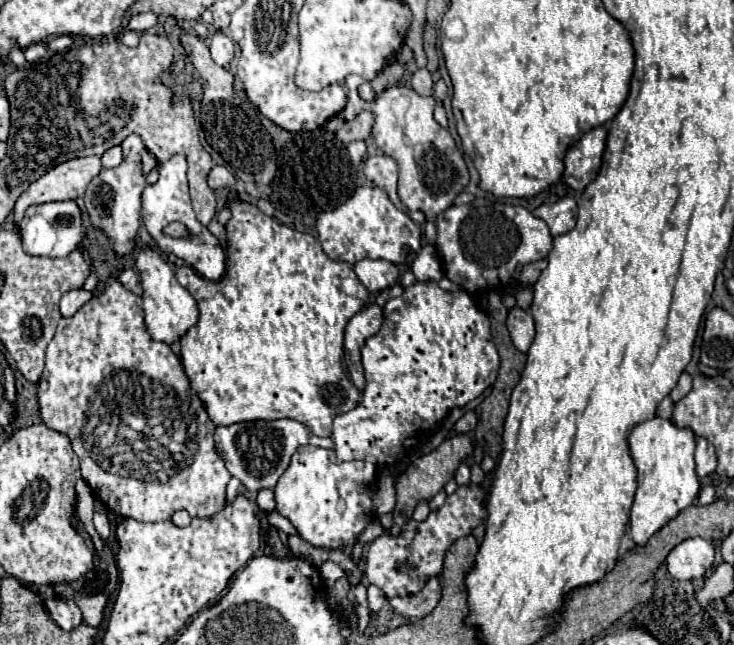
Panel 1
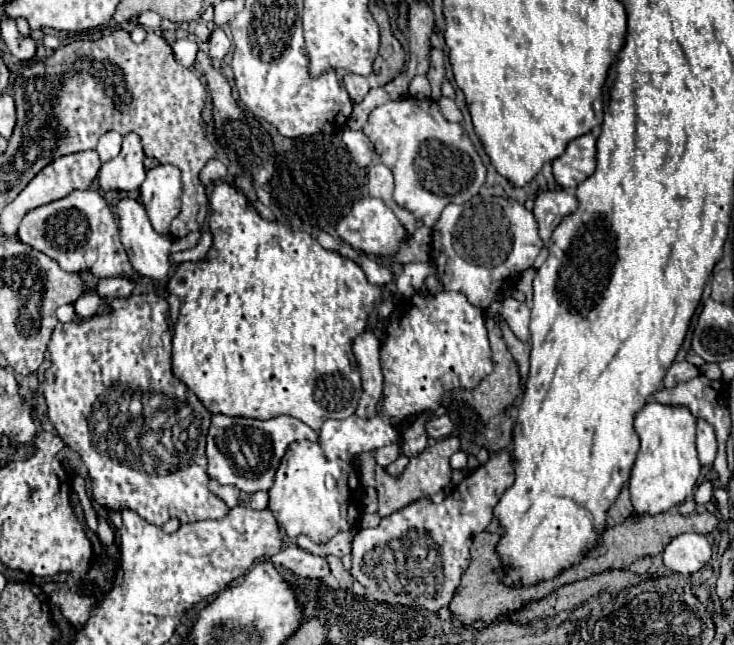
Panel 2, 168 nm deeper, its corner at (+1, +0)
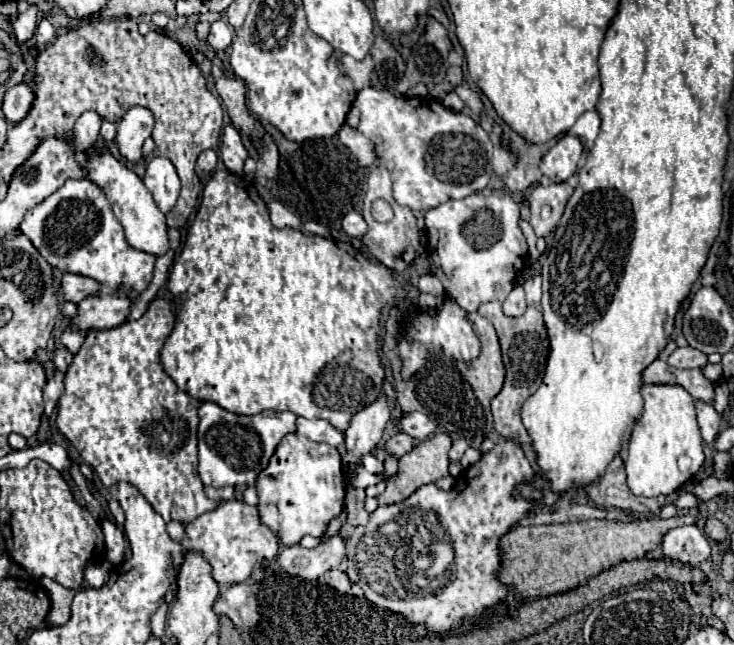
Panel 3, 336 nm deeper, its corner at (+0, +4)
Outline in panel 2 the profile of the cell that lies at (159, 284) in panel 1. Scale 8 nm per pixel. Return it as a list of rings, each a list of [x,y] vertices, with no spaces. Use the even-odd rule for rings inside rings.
[[[125,197],[121,201],[117,201],[117,219],[119,219],[119,233],[121,233],[121,243],[129,255],[131,265],[135,267],[135,271],[143,277],[155,279],[155,281],[163,281],[169,273],[169,247],[171,247],[171,237],[169,235],[159,235],[151,221],[149,215],[145,211],[145,207],[131,197]]]

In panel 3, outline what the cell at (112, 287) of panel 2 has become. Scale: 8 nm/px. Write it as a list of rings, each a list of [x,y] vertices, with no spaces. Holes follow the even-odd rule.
[[[66,273],[62,277],[62,287],[60,293],[66,301],[74,301],[80,303],[90,295],[98,295],[100,293],[100,283],[96,279],[84,277],[84,275],[74,275],[74,273]]]

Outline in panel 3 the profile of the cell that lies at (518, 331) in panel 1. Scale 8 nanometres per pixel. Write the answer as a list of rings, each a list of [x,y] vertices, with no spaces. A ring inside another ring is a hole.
[[[516,285],[512,289],[512,293],[506,297],[502,309],[504,309],[504,315],[508,315],[508,317],[520,317],[520,315],[524,315],[524,311],[528,309],[528,303],[524,299],[524,289],[520,285]]]

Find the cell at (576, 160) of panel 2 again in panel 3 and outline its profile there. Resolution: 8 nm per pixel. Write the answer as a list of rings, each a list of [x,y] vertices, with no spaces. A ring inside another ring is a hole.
[[[564,135],[550,151],[548,155],[542,157],[540,169],[546,177],[550,177],[554,183],[562,183],[566,179],[570,179],[576,169],[578,169],[578,161],[580,155],[584,151],[584,145],[578,137],[572,135]]]

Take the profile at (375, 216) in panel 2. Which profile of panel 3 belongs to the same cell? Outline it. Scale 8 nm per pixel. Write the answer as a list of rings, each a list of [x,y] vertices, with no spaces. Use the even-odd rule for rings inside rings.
[[[353,209],[344,215],[344,219],[342,219],[342,229],[344,229],[346,235],[356,237],[356,239],[362,239],[362,237],[366,235],[366,231],[368,231],[368,225],[366,225],[362,213]]]

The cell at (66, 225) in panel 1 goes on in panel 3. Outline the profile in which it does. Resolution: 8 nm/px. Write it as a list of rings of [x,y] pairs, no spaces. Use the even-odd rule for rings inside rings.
[[[68,179],[58,191],[26,213],[20,231],[54,269],[88,275],[102,285],[98,297],[78,303],[78,315],[72,319],[72,325],[78,329],[108,329],[124,323],[130,313],[128,291],[144,291],[152,279],[156,257],[136,251],[126,243],[110,201],[88,179]],[[120,285],[122,289],[118,289]]]

